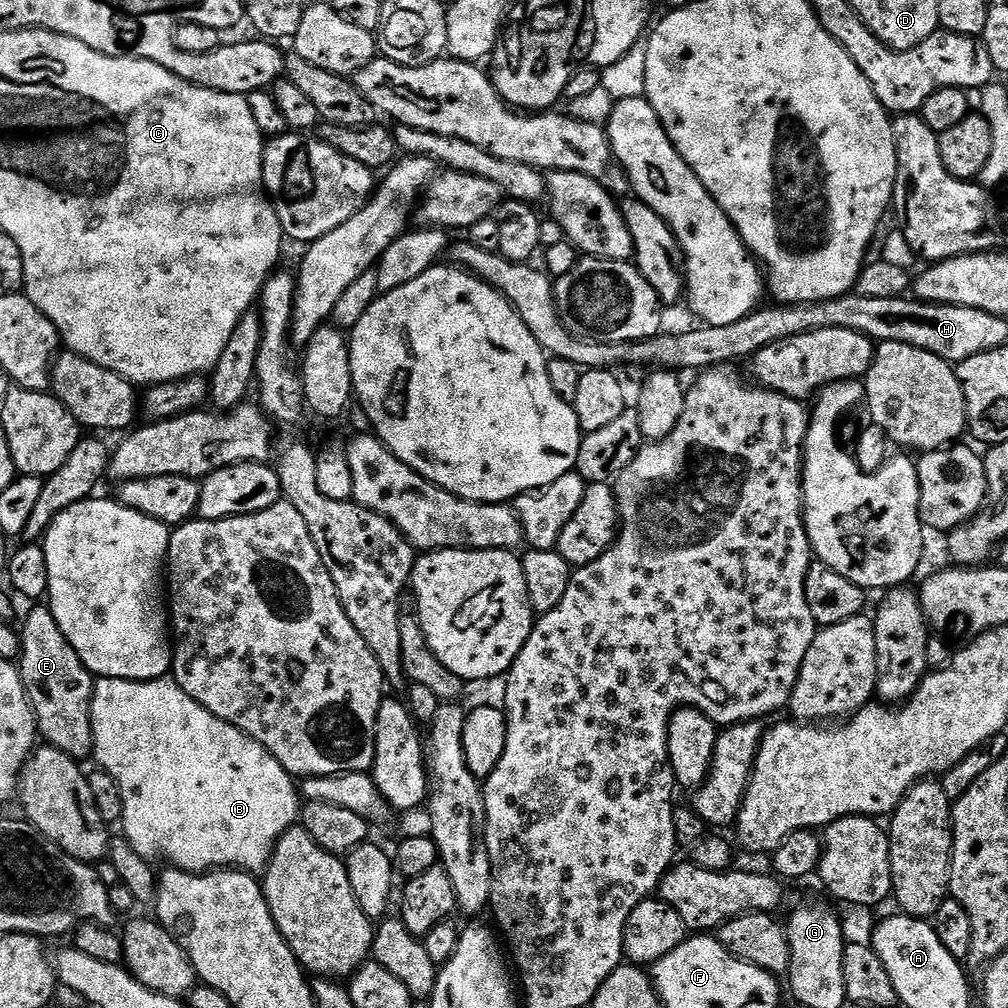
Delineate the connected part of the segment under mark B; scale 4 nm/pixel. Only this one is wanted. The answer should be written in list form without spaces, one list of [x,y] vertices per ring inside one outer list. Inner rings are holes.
[[[103,678],[95,681],[92,690],[92,729],[94,730],[94,746],[92,756],[97,760],[99,767],[108,772],[114,782],[122,790],[122,806],[124,818],[122,821],[122,835],[129,840],[130,845],[145,857],[149,862],[165,860],[165,865],[181,868],[183,872],[199,872],[209,870],[243,870],[249,874],[263,873],[268,867],[272,851],[280,840],[280,835],[286,829],[297,823],[302,812],[302,796],[298,791],[298,784],[294,777],[280,765],[278,758],[271,756],[254,738],[244,732],[239,732],[234,726],[222,722],[210,710],[203,708],[190,694],[186,694],[175,679],[163,680],[106,680]]]

